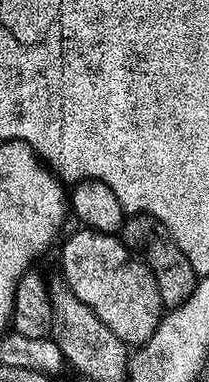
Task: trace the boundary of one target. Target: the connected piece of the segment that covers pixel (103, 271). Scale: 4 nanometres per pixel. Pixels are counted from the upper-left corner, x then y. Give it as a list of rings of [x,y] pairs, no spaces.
[[[77,229],[77,232],[61,247],[61,271],[65,283],[115,333],[115,337],[122,339],[126,345],[140,345],[146,343],[161,324],[163,308],[159,289],[155,285],[155,277],[117,235],[108,235],[88,229]]]

